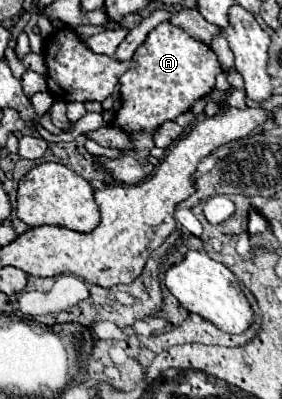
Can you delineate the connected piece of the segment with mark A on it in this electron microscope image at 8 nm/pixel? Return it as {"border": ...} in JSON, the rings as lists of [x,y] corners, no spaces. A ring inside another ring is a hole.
{"border":[[[161,22],[147,34],[145,42],[133,54],[133,62],[135,66],[119,78],[121,108],[115,110],[111,120],[111,126],[129,136],[133,148],[121,150],[121,156],[117,158],[95,156],[95,164],[109,170],[111,176],[123,184],[137,184],[153,172],[153,164],[147,162],[147,158],[155,146],[155,130],[165,120],[175,120],[179,114],[191,110],[199,98],[215,88],[215,78],[221,74],[221,64],[215,52],[207,44],[191,38],[185,30],[169,22]]]}

